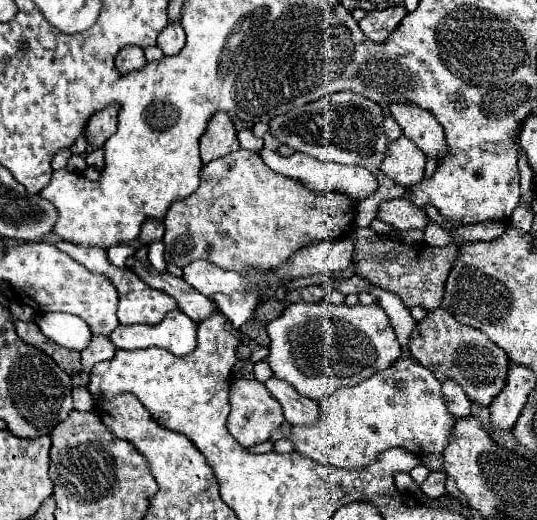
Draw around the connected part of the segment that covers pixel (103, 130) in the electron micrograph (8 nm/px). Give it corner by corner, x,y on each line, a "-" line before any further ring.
109,105
109,107
101,109
95,117
91,117
87,131
85,131
85,139
87,139
89,147
101,149
105,145
105,141
113,135
113,131
117,131
117,125
115,125
117,113
119,113
119,107

